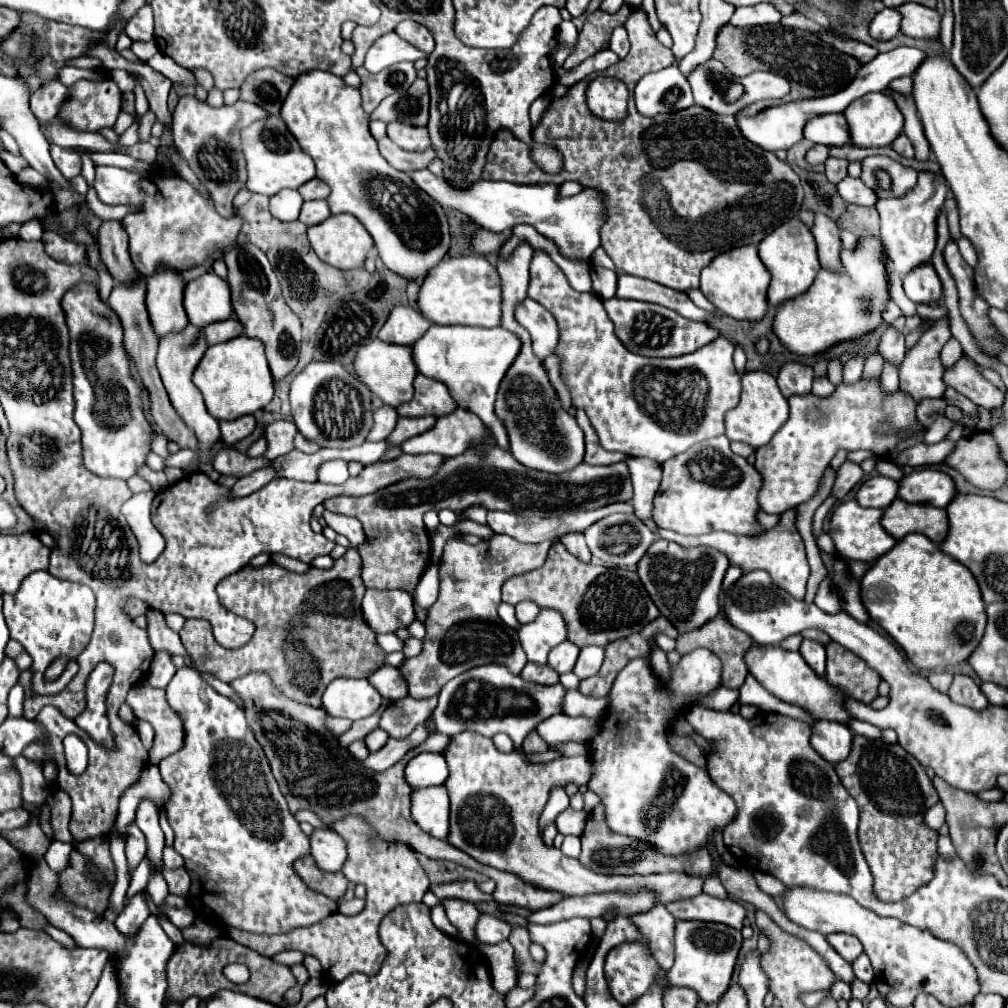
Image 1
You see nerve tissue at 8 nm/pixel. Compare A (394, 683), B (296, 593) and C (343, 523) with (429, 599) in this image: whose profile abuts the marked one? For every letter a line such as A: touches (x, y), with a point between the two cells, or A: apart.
A: apart
B: apart
C: apart

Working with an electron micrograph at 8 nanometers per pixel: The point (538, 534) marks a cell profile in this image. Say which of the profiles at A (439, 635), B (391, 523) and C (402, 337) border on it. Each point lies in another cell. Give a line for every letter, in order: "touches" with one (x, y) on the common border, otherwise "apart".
A: touches (521, 541)
B: touches (559, 513)
C: apart

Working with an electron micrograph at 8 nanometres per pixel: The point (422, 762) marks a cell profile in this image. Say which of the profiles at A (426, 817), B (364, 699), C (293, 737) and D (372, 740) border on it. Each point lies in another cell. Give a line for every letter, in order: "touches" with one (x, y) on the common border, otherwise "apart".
A: touches (427, 787)
B: apart
C: touches (408, 785)
D: apart

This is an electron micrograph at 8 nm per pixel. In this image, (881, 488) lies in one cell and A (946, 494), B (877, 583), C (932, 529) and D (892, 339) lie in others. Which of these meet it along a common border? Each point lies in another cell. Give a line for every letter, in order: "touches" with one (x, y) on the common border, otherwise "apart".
A: touches (897, 489)
B: apart
C: touches (890, 503)
D: apart

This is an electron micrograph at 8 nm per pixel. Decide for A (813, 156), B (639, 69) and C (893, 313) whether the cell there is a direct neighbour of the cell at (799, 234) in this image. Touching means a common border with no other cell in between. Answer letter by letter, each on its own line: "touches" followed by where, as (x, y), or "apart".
A: apart
B: touches (774, 229)
C: apart

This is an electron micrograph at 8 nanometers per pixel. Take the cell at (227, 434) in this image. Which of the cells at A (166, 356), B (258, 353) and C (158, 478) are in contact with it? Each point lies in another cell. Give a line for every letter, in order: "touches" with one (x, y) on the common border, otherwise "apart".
A: touches (219, 430)
B: touches (236, 418)
C: apart

